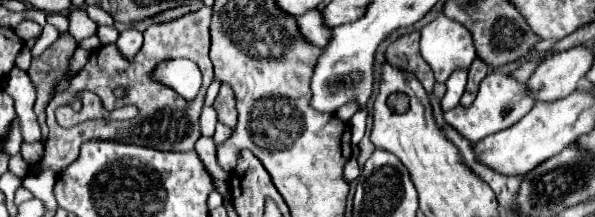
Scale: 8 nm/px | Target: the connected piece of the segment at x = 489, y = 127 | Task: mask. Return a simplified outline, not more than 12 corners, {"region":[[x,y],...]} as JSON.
{"region":[[492,72],[468,108],[444,112],[466,140],[516,124],[534,100]]}

